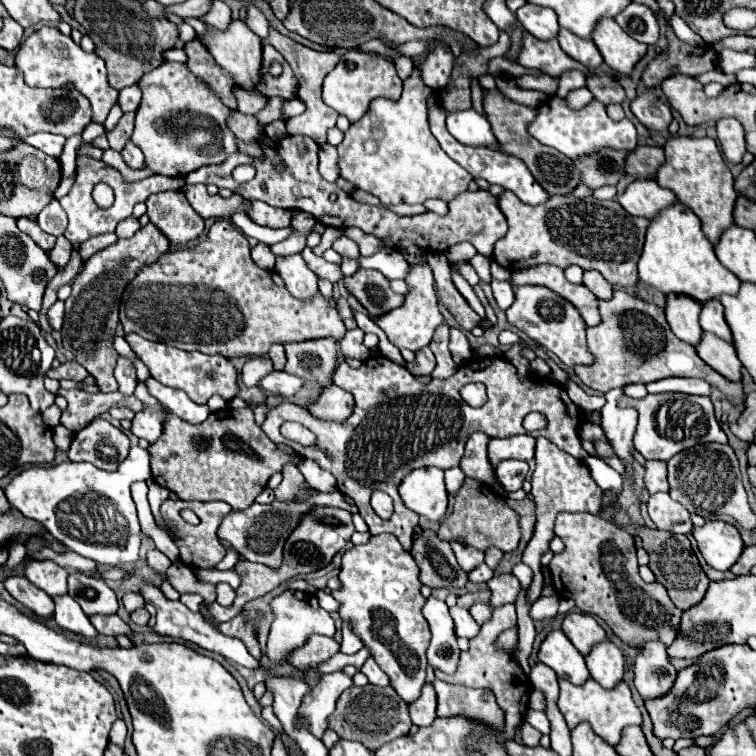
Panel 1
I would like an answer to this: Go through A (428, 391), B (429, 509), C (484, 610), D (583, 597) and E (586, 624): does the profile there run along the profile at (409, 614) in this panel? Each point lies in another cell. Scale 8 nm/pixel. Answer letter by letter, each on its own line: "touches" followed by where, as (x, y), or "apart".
A: touches (394, 535)
B: apart
C: apart
D: apart
E: apart

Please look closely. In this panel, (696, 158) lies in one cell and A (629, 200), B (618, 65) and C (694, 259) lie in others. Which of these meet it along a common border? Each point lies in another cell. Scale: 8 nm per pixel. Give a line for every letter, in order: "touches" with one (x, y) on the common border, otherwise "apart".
A: touches (668, 189)
B: apart
C: touches (700, 221)

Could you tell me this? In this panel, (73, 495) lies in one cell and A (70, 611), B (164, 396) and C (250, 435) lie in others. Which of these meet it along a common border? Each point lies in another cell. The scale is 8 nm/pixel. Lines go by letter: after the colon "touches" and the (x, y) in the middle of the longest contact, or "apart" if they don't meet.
A: apart
B: apart
C: touches (150, 462)

